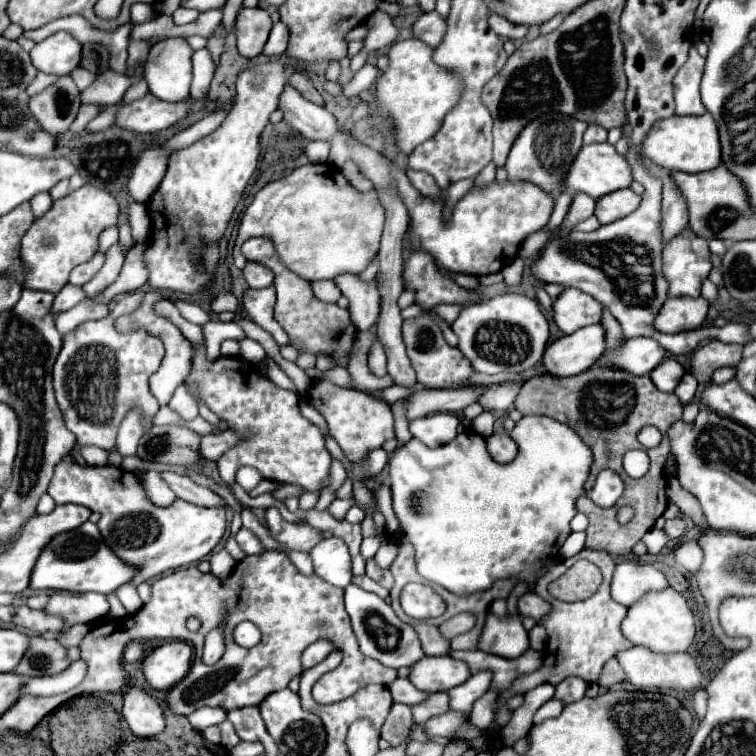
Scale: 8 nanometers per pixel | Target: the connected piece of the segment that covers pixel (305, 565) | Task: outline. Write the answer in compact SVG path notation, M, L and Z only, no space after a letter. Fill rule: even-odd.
M288 552L288 556L290 556L290 560L294 562L294 566L302 572L302 574L314 574L314 568L312 568L312 560L310 560L310 556L308 554L304 554L304 552Z

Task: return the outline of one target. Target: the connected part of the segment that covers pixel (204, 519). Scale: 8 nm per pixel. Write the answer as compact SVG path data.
M70 456L56 466L48 494L56 504L82 504L92 512L100 512L98 530L112 552L136 568L136 576L130 580L134 584L202 560L226 530L222 506L206 508L176 498L168 508L156 508L146 498L136 474L112 466L78 466Z

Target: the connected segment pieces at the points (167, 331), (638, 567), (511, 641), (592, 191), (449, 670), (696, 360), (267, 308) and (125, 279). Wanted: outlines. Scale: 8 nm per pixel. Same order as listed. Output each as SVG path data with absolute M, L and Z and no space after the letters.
M148 292L148 294L144 296L142 306L140 306L134 314L118 318L118 320L116 320L116 326L118 326L120 330L146 328L148 332L156 332L156 336L164 342L166 356L164 356L164 360L162 360L162 364L160 364L160 370L156 370L156 372L150 376L150 392L152 392L152 396L156 396L156 400L158 400L160 406L166 406L166 404L170 402L174 390L186 380L186 376L188 376L190 370L192 370L192 358L194 358L194 356L192 356L192 354L194 354L192 348L194 348L194 346L192 346L192 342L180 332L178 326L174 326L170 320L166 320L166 318L162 318L162 316L158 316L158 314L154 312L154 304L160 302L160 300L164 300L162 294L158 294L158 292Z
M622 562L614 570L614 578L610 584L612 598L624 606L636 602L648 590L662 590L668 582L662 572L652 568L650 564L636 564L636 562Z
M516 584L514 590L508 596L508 618L498 618L494 614L488 614L484 634L480 636L480 650L502 656L502 658L518 658L522 656L528 648L528 634L522 626L520 614L516 610L518 598L526 592L528 584Z
M604 142L604 144L590 144L590 146L582 146L580 148L580 152L574 158L568 174L562 180L562 188L584 192L590 198L600 198L600 196L604 196L608 192L614 192L614 190L620 190L620 188L628 188L630 182L632 182L632 172L628 170L626 158L618 156L614 146Z
M424 656L410 668L408 676L408 680L422 692L446 692L468 678L468 666L448 656Z
M710 340L704 348L696 350L692 356L692 374L698 382L710 382L712 372L720 366L736 366L742 356L740 344L724 344L720 340Z
M274 284L268 286L268 288L264 288L264 290L252 290L250 288L244 294L244 308L246 308L248 316L258 326L262 326L266 332L270 332L278 346L288 346L290 344L288 334L274 320L274 302L276 302Z
M148 242L134 244L128 250L128 254L126 254L126 262L124 262L116 282L110 284L106 290L102 290L98 296L94 296L92 302L96 302L96 304L108 304L118 294L142 288L148 282L148 268L144 264L146 248L148 248Z

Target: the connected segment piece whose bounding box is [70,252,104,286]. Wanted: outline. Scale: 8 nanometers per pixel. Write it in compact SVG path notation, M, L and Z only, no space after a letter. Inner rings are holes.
M96 252L92 260L76 266L70 274L70 284L76 284L76 286L84 286L104 264L104 254L102 252Z

